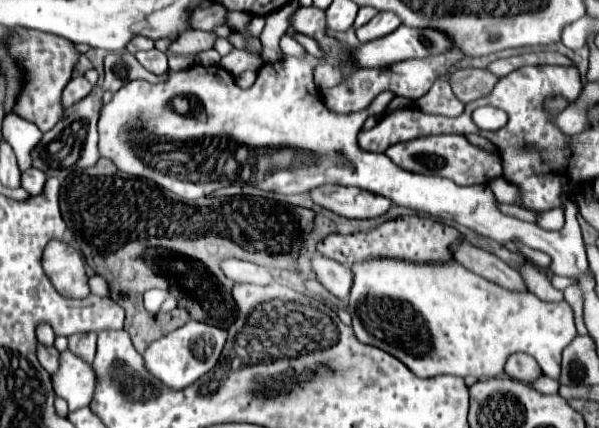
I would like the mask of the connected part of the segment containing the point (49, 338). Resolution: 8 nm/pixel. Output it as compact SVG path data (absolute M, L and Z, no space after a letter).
M40 323L40 325L36 325L36 331L38 331L38 339L44 343L44 345L52 345L54 343L54 331L52 331L52 327L46 323Z

